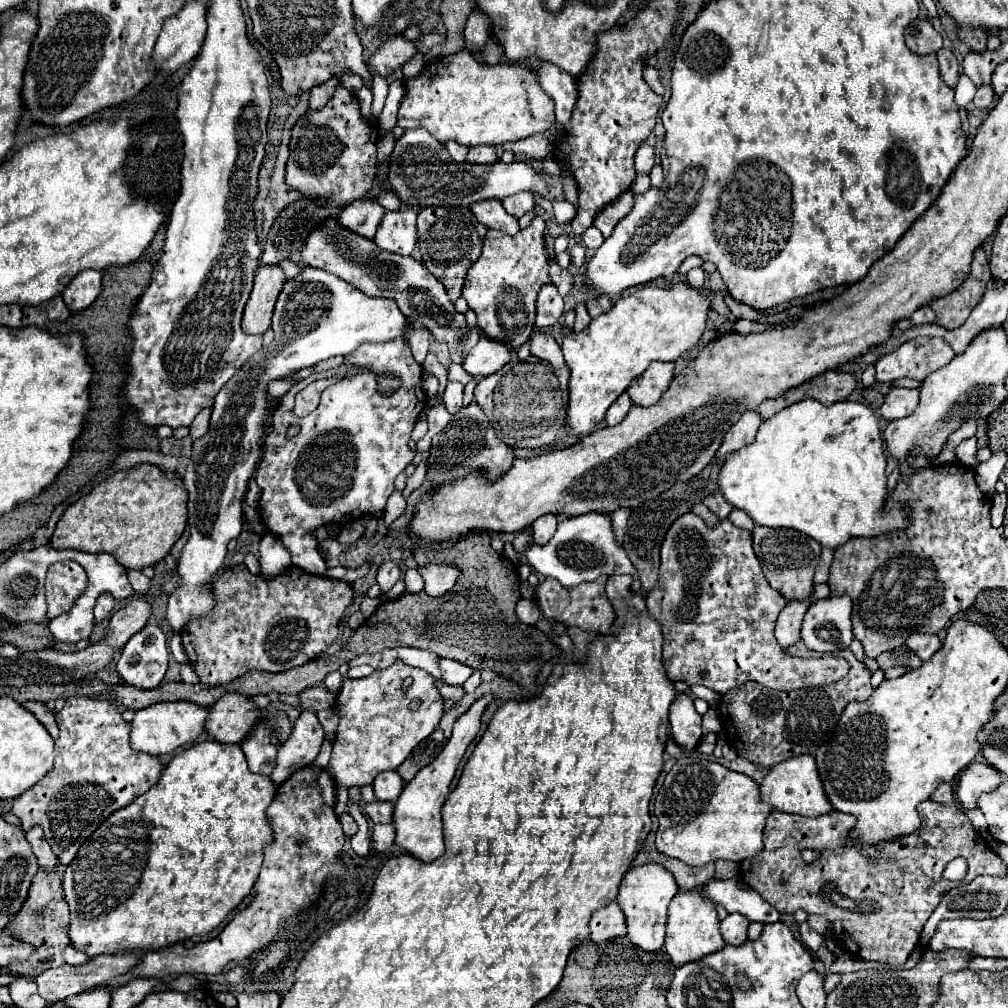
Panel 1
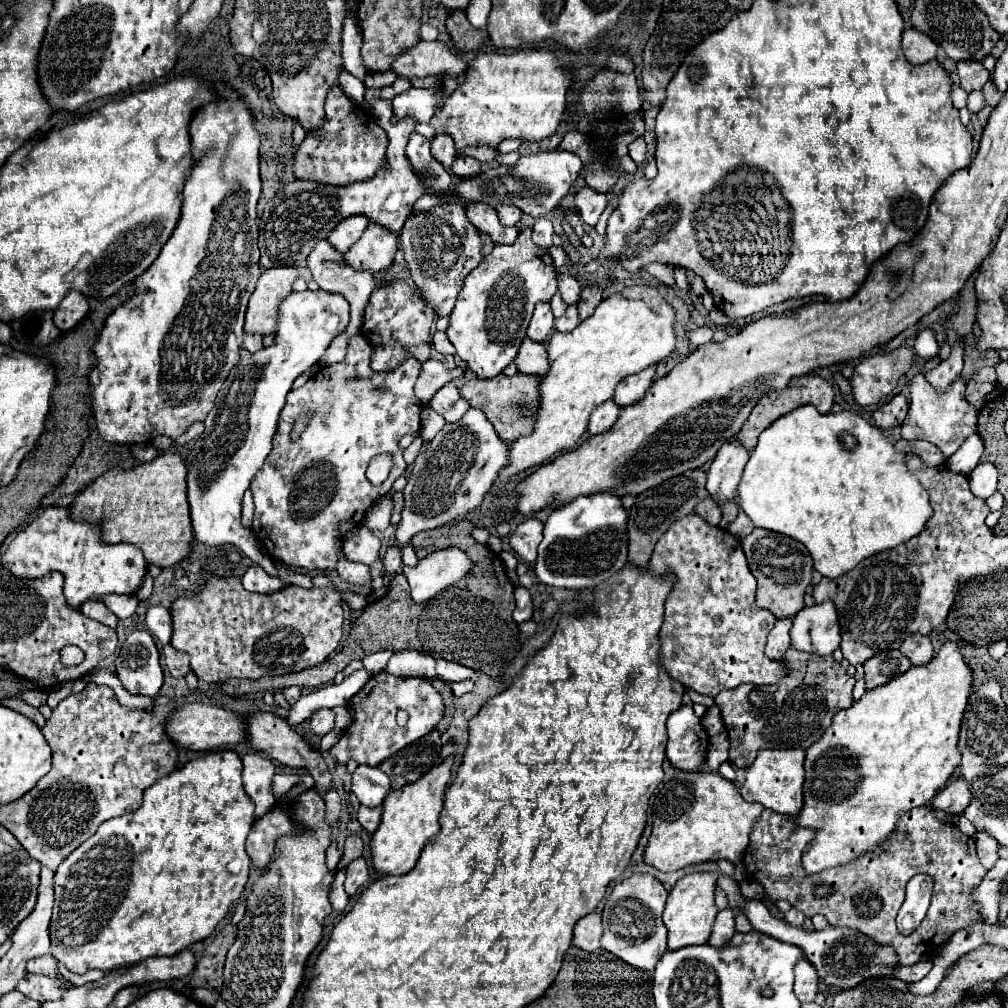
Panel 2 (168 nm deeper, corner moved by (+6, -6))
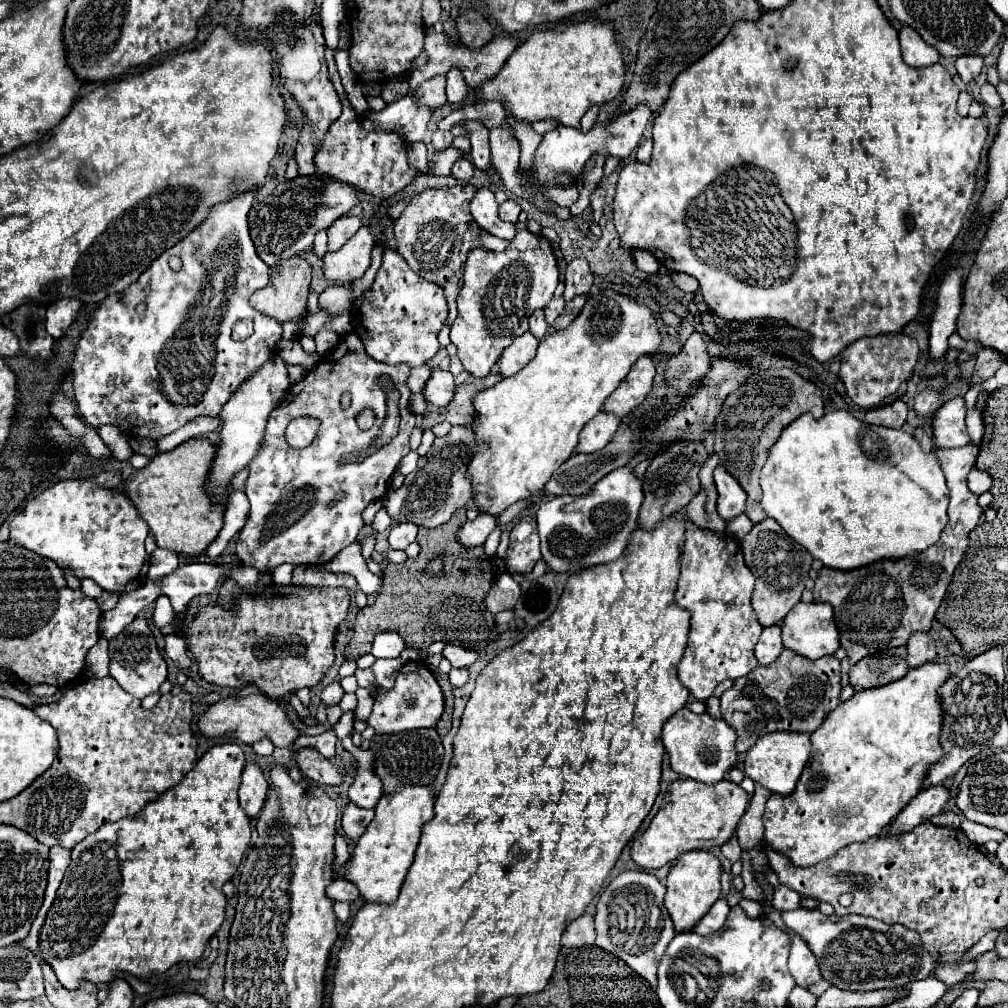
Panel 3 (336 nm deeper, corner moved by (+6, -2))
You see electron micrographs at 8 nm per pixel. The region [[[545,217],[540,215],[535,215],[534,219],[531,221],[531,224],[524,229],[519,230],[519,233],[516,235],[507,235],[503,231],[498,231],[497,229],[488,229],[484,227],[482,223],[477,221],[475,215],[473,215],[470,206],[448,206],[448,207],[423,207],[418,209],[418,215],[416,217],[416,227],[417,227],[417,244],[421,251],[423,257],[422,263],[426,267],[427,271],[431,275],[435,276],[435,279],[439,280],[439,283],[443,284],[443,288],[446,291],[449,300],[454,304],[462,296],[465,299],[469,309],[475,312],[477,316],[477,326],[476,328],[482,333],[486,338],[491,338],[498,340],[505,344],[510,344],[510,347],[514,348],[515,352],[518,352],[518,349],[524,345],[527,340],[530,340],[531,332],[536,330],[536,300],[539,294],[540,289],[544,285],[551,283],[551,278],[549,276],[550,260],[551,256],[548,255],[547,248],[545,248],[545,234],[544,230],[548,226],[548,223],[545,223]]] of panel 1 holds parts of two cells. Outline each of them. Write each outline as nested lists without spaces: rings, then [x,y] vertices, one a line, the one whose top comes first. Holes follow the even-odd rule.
[[[470,206],[420,208],[416,217],[416,227],[416,245],[419,245],[423,266],[443,284],[449,300],[454,304],[462,296],[468,269],[482,253],[488,227],[477,221]]]
[[[535,215],[531,224],[516,235],[488,229],[479,259],[467,271],[462,290],[469,309],[477,316],[476,328],[486,338],[510,344],[515,352],[536,330],[536,300],[540,289],[551,283],[551,256],[545,248],[545,217]]]

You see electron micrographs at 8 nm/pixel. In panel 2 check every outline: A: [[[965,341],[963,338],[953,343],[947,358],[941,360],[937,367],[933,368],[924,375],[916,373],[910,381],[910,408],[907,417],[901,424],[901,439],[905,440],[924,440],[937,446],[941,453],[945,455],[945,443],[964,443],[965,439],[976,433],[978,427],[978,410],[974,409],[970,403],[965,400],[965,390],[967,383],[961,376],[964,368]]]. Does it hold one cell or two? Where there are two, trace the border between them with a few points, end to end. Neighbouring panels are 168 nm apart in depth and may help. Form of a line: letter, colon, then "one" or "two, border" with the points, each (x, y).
A: two, border (924, 375), (938, 389), (944, 389), (953, 379), (960, 376)

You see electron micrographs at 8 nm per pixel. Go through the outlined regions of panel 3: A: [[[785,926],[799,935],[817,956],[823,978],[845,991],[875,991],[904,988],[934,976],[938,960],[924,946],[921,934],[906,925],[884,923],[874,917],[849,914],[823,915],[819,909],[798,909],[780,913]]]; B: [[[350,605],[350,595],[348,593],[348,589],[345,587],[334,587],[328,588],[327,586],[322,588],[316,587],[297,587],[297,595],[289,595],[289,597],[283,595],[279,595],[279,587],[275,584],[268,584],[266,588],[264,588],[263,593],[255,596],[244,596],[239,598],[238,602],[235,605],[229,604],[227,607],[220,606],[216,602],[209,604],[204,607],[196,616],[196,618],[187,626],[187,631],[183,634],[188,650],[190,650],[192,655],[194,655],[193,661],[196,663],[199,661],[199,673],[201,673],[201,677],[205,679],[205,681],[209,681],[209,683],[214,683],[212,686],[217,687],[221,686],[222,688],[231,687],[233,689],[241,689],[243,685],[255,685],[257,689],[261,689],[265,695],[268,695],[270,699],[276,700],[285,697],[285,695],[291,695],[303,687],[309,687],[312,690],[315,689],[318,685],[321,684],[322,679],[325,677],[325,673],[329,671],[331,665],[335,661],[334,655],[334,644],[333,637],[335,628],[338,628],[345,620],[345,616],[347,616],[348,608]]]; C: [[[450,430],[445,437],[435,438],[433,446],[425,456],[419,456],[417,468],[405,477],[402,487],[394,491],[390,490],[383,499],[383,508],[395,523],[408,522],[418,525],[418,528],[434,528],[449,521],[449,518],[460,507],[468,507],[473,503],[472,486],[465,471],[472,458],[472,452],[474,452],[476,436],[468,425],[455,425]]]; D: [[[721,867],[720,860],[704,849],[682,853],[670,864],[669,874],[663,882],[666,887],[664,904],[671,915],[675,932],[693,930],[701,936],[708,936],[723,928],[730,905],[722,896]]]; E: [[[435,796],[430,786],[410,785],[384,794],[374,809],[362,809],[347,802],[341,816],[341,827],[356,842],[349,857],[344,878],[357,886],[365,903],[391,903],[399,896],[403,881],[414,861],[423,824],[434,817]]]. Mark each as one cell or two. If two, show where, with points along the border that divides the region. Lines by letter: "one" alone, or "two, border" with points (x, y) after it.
A: one
B: one
C: one
D: two, border (721, 895), (700, 917), (692, 929)
E: two, border (374, 809), (371, 820), (356, 842)

